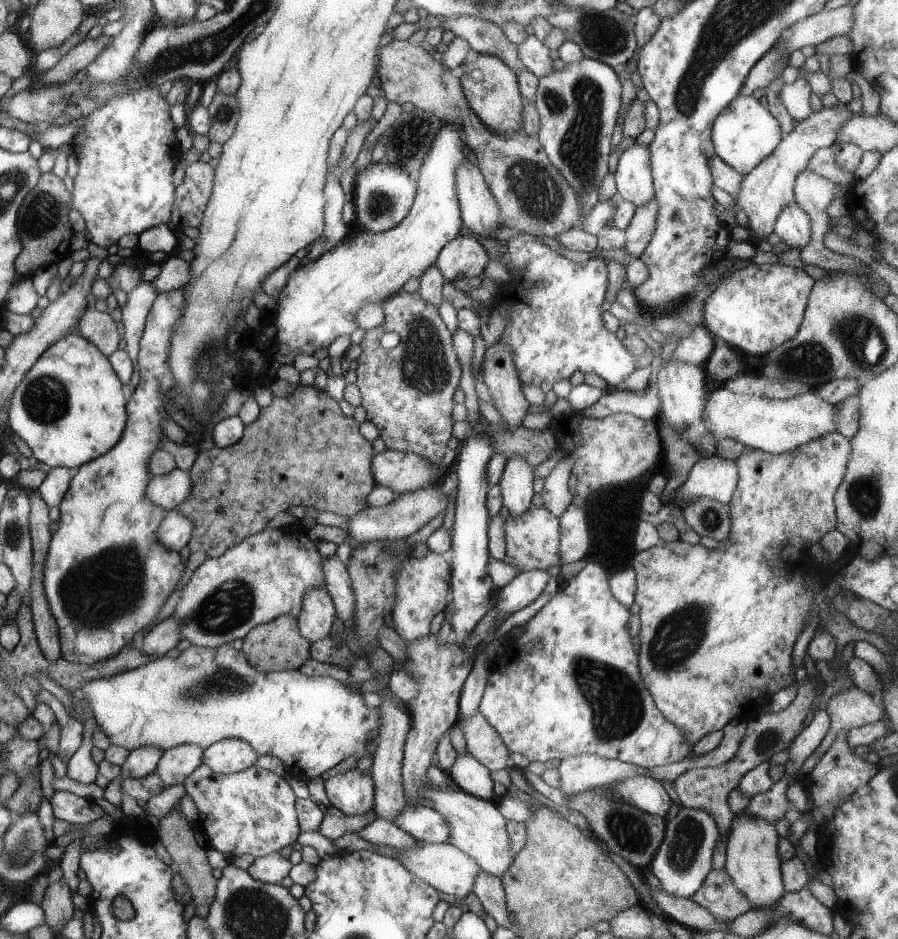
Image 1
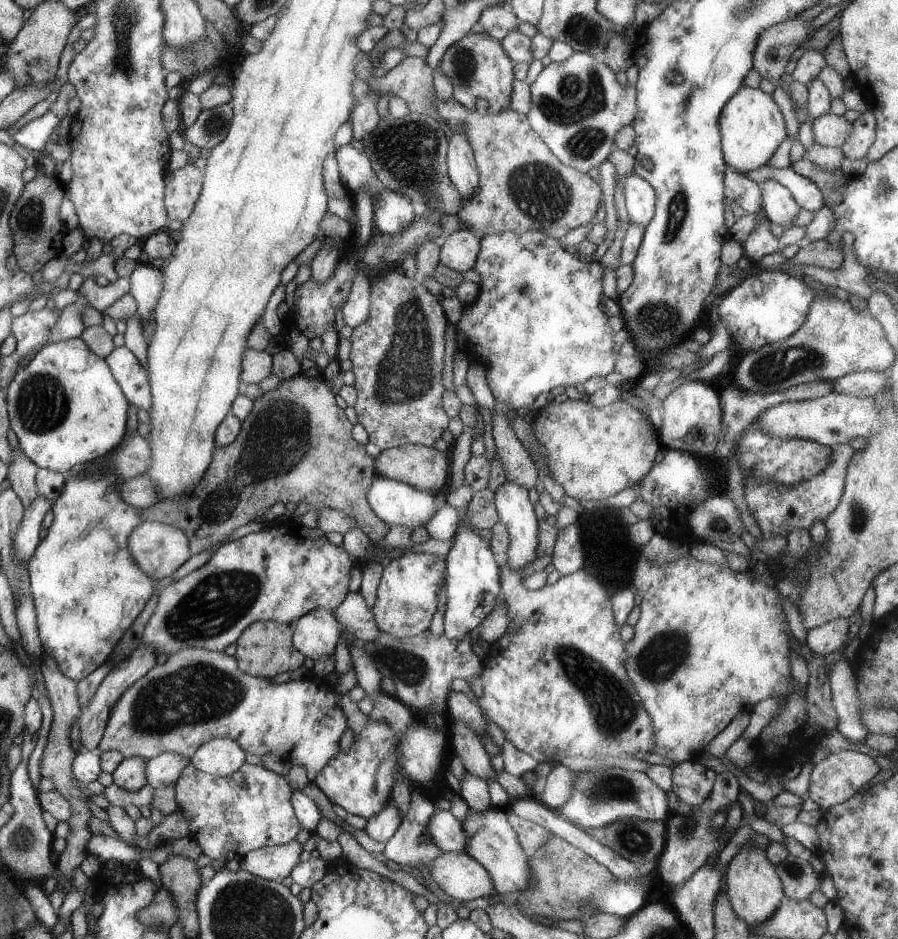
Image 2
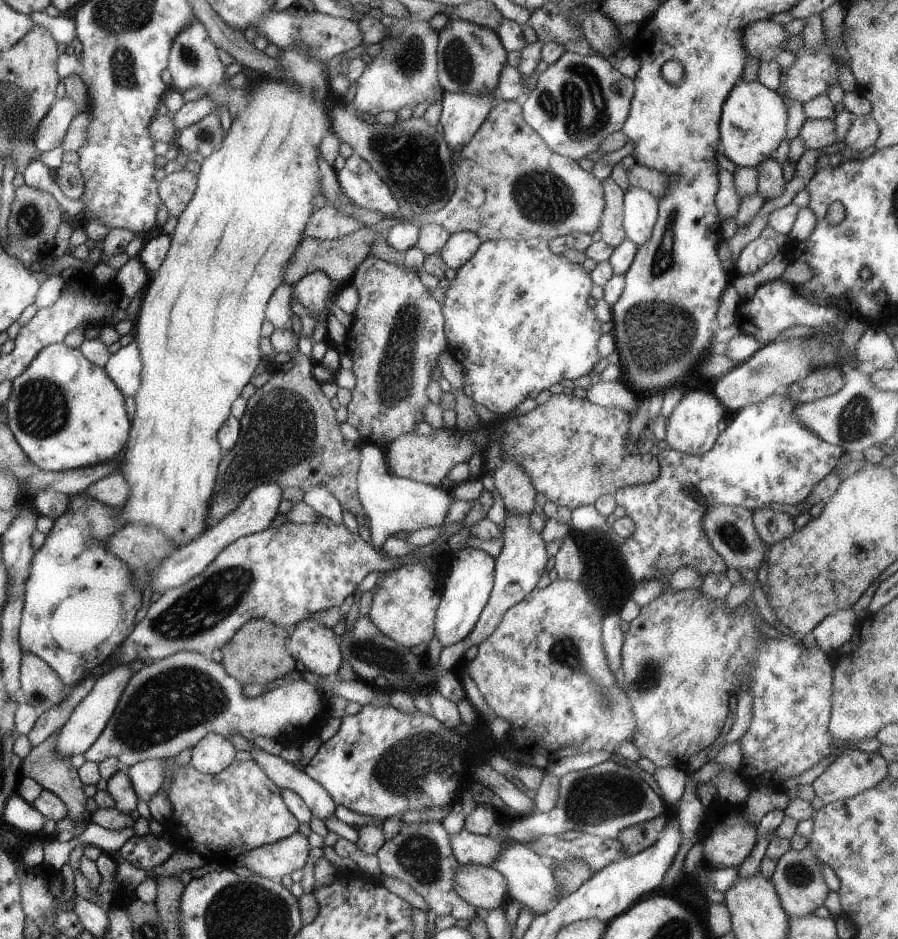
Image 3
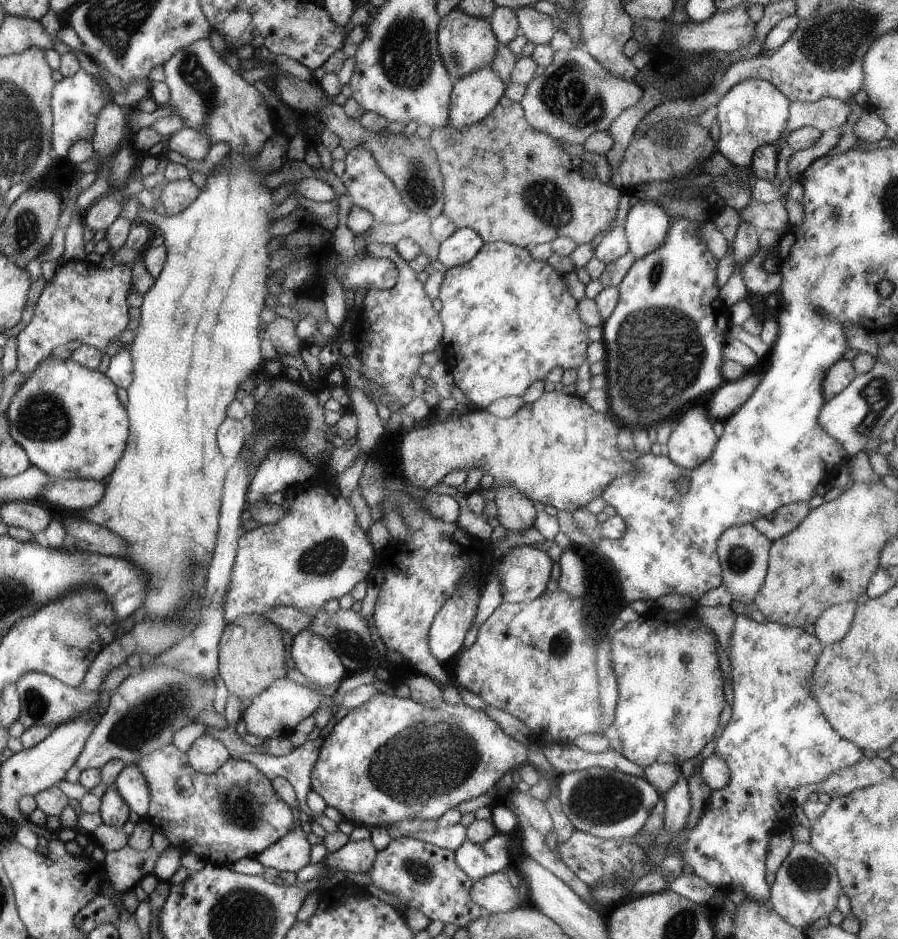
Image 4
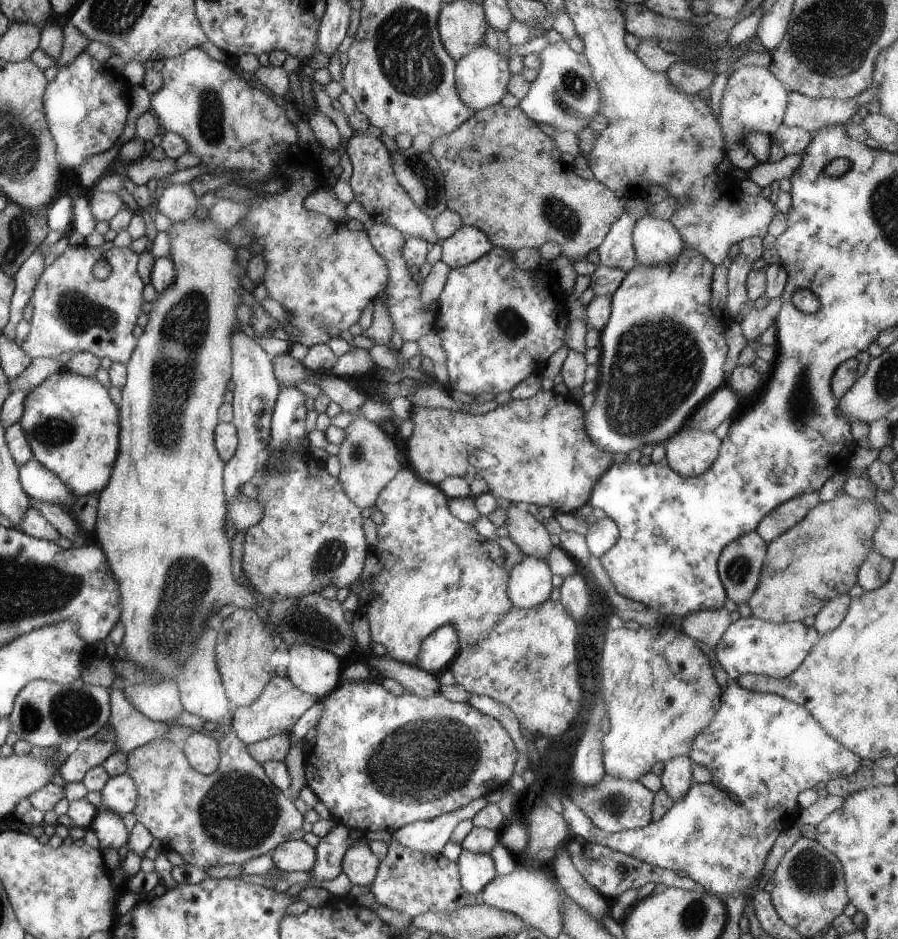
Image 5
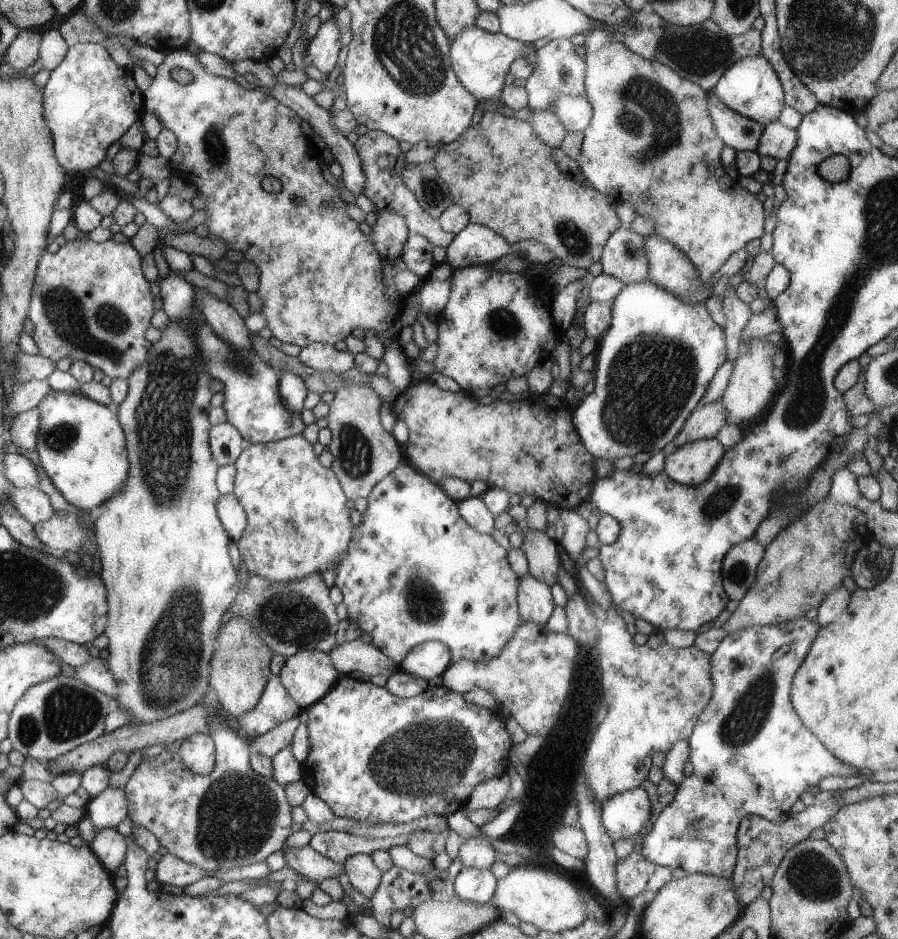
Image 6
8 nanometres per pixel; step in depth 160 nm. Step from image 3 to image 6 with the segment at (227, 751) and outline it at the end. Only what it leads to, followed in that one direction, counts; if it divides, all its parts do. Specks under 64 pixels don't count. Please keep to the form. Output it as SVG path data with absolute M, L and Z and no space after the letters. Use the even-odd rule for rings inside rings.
M196 734L182 740L179 756L198 775L210 775L216 767L216 746L209 734Z

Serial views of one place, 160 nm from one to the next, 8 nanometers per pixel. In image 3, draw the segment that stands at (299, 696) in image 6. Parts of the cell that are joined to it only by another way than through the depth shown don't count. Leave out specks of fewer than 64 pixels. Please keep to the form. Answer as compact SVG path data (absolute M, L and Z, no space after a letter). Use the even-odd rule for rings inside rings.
M314 619L301 620L290 635L290 652L302 670L321 677L336 675L343 656L341 644L330 627Z

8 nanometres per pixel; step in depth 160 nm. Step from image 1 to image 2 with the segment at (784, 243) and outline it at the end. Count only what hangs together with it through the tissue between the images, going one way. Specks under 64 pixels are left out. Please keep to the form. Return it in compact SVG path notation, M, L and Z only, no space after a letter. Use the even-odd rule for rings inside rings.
M766 179L760 184L762 208L765 217L771 222L789 228L802 210L788 187L774 179Z

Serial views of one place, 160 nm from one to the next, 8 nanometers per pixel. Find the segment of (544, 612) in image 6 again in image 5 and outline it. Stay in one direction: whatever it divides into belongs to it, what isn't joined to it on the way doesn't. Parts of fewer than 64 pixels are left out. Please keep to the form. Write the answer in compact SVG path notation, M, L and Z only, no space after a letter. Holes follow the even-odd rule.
M524 555L509 573L507 593L513 608L529 609L550 599L552 575L544 559Z

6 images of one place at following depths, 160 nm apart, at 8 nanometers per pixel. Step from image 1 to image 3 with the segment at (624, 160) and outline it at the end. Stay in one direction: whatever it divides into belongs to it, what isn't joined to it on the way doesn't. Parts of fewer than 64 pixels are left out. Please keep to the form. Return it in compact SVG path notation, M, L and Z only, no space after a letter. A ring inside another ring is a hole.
M630 187L623 196L623 227L626 236L638 246L653 233L658 214L658 200L647 190Z

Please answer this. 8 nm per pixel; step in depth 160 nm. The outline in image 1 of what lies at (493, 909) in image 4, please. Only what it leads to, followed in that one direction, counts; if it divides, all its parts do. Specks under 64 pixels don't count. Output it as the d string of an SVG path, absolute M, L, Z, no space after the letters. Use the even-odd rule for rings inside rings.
M448 841L443 842L442 844L422 844L416 842L409 848L395 848L388 845L378 845L377 853L400 861L408 869L408 872L411 872L414 876L427 882L439 893L444 892L444 894L448 894L448 896L452 894L452 896L461 899L465 898L466 895L471 892L476 876L482 872L478 863L473 858L470 858L465 852L462 852L459 848L451 845Z

